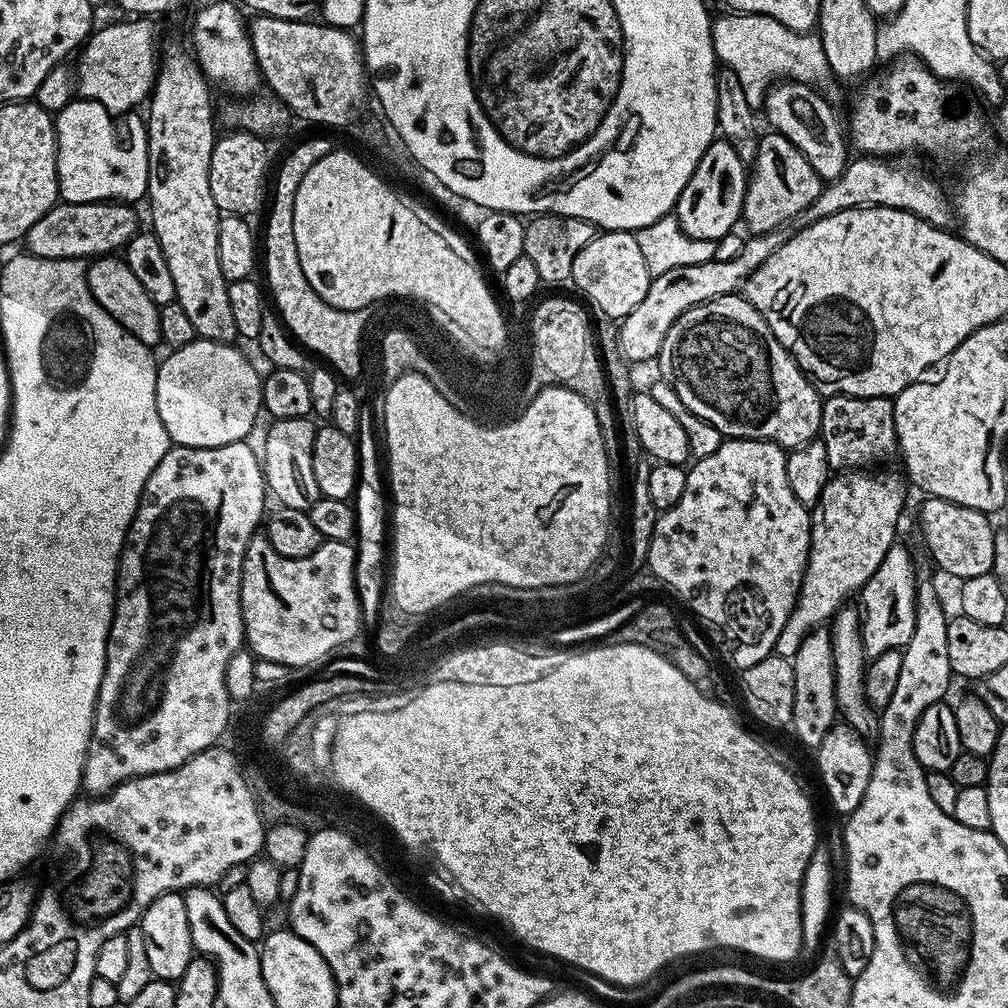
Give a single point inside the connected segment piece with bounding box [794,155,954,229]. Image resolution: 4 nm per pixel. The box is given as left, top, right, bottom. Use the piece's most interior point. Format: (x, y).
(877, 182)

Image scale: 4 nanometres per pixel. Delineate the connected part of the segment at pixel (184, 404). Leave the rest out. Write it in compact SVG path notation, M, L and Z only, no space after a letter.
M197 338L194 342L190 342L186 346L177 348L167 353L165 360L159 361L156 370L156 401L158 402L158 418L162 418L162 426L166 426L166 434L169 441L173 445L181 448L213 448L214 446L226 446L230 442L238 442L239 440L247 441L248 435L252 432L252 427L256 424L256 419L262 416L262 383L261 373L256 373L256 368L236 349L232 344L219 344L213 340L202 340Z

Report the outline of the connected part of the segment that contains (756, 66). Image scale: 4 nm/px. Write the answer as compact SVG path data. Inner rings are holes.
M726 12L712 21L711 40L717 61L736 74L751 108L763 107L765 94L774 83L789 78L812 86L832 107L846 100L841 81L831 75L822 40L816 32L796 32L768 15Z

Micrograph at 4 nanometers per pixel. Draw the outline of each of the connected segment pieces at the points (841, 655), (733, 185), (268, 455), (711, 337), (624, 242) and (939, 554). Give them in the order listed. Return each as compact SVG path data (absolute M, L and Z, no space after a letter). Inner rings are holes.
M845 606L832 617L830 631L832 633L832 654L834 656L834 690L836 691L836 711L843 723L869 742L880 739L880 714L864 693L864 669L866 657L862 646L860 622L862 612L859 607Z
M717 138L702 154L690 182L682 186L682 194L674 209L676 221L690 238L723 241L722 238L735 224L741 223L744 214L744 195L748 185L748 172L731 142Z
M308 418L272 420L264 436L262 467L267 491L281 508L309 512L321 498L318 482L314 478L314 438L317 425Z
M743 295L719 296L713 300L706 301L705 304L694 306L681 314L678 320L674 322L674 326L670 326L670 330L666 330L666 338L660 347L659 364L659 379L664 380L670 386L674 386L674 394L678 394L678 398L682 398L684 405L689 410L694 410L694 414L698 414L698 418L710 422L710 426L714 426L726 438L735 438L737 440L772 440L775 444L780 445L781 448L791 450L801 448L804 444L808 444L809 441L819 437L820 419L822 418L822 410L820 409L822 403L821 393L816 391L815 383L809 380L807 374L798 366L795 358L781 346L778 338L774 338L770 326L762 318L762 314L758 314L755 306L749 300L745 300Z
M604 230L590 242L586 242L578 258L574 258L571 283L576 284L577 290L585 296L583 299L589 305L592 303L596 312L619 322L626 314L630 314L630 310L634 310L634 306L638 306L638 302L642 302L642 298L646 298L646 290L652 278L635 235Z
M928 496L920 504L920 532L924 535L924 544L932 555L932 560L948 576L957 576L957 581L963 582L970 578L989 575L994 566L994 538L997 529L987 515L978 510L970 510L966 506L958 506L946 498Z

